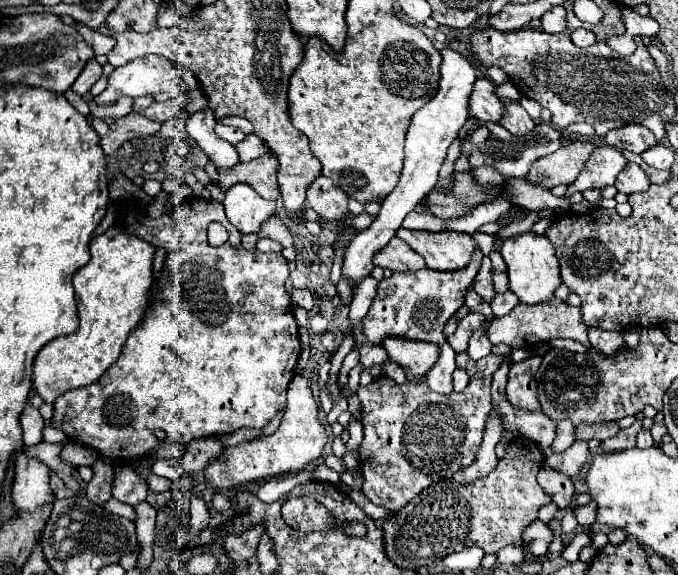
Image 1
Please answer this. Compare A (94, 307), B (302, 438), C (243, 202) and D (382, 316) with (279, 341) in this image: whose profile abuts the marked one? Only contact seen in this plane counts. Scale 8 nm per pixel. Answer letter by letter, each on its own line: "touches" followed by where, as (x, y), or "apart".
A: touches (114, 362)
B: touches (286, 390)
C: touches (228, 219)
D: apart

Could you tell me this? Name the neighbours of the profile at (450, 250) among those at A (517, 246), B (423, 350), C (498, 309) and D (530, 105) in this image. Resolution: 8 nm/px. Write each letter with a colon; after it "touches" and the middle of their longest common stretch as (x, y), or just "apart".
A: apart
B: apart
C: apart
D: apart

